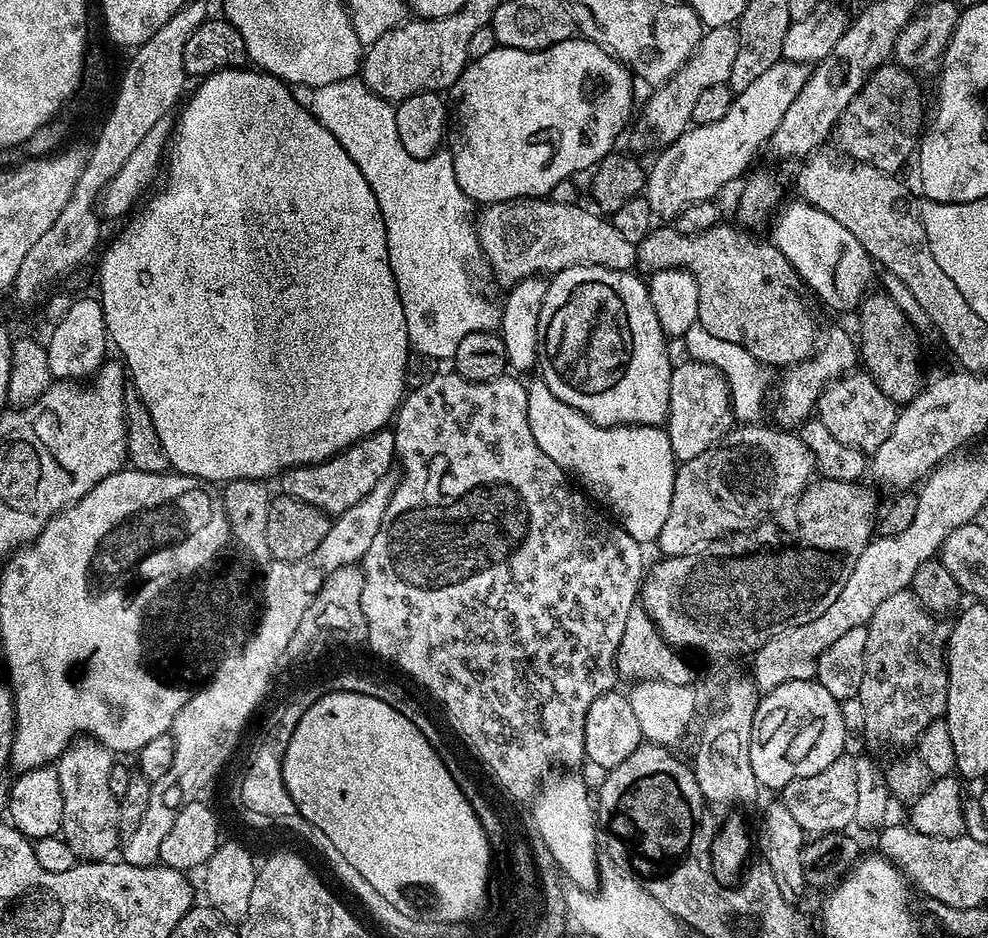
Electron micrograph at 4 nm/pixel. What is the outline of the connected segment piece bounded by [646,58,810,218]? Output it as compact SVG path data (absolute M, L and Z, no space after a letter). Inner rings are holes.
M780 58L750 86L733 95L726 118L689 127L667 145L646 172L646 195L653 213L657 217L675 218L699 200L719 197L719 192L731 180L739 181L749 171L748 163L755 158L756 151L771 141L774 130L778 130L778 122L782 122L786 110L790 110L790 104L806 86L809 73L805 65Z

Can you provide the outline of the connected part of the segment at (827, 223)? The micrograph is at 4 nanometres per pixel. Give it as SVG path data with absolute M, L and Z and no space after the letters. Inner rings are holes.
M797 202L789 208L781 207L775 220L771 225L771 243L787 258L801 281L807 287L808 284L812 287L813 294L826 307L833 308L836 312L855 313L861 300L869 295L873 287L874 261L862 242L858 242L858 238L854 238L854 234L850 234L850 230L846 230L842 222L834 222L830 214L818 210L812 204Z

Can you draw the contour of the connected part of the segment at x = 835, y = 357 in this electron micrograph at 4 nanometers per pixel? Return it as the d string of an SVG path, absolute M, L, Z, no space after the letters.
M840 328L823 333L818 347L808 359L783 369L780 380L780 397L776 400L775 423L785 430L795 429L815 413L816 404L825 388L842 376L848 375L858 364L858 344Z

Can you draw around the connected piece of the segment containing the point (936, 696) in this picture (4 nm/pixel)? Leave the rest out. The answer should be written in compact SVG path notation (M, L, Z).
M910 590L890 594L886 602L878 605L878 610L866 621L868 633L866 634L866 650L864 651L864 669L862 670L862 686L860 687L859 699L863 708L866 709L866 726L864 727L863 739L868 739L868 744L872 748L894 748L890 750L908 750L916 743L916 739L930 726L930 722L941 719L948 711L948 665L946 663L946 649L948 646L948 634L950 631L949 621L947 619L937 618L928 609L922 607L916 595Z

